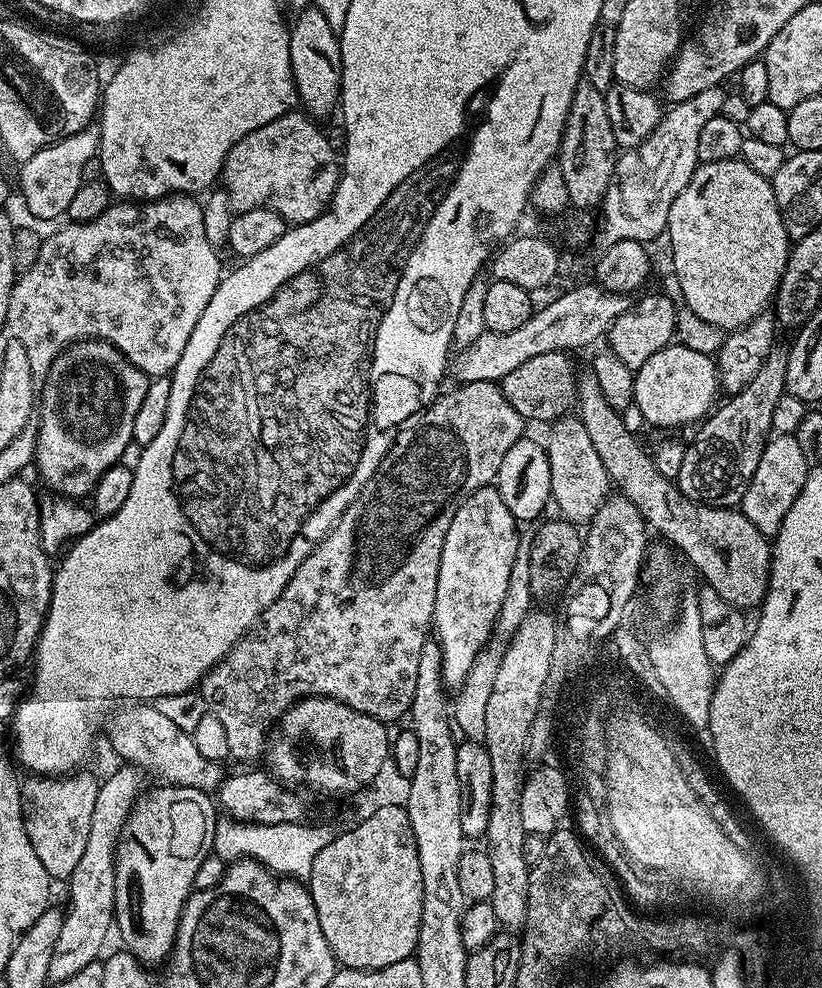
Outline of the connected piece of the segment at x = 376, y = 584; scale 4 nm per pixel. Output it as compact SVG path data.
M470 382L453 389L453 392L445 391L437 395L423 412L417 412L395 433L388 453L382 458L370 482L362 486L358 498L350 502L350 506L344 511L339 522L324 535L324 539L304 559L302 566L294 570L294 578L290 578L282 594L278 594L276 601L263 612L252 631L247 632L200 681L198 691L204 696L207 707L222 721L222 726L226 729L226 742L230 746L230 757L233 761L256 760L260 755L263 757L266 752L264 739L267 736L269 739L280 717L292 705L297 704L299 700L308 699L309 696L330 696L338 702L349 704L354 710L365 712L375 720L385 722L409 715L414 702L414 686L418 682L418 658L422 654L422 646L430 636L434 598L438 590L438 566L442 562L442 542L446 542L446 530L450 530L450 522L454 522L458 498L474 494L474 490L487 488L495 481L498 466L502 466L502 458L506 458L510 446L514 446L514 442L518 442L525 435L524 428L526 428L526 421L518 414L518 410L514 410L514 406L506 402L499 383Z

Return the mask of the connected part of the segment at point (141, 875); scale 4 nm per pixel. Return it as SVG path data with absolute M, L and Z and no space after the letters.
M158 787L145 791L132 807L116 847L114 928L120 931L123 951L141 962L171 957L180 915L194 891L198 866L212 852L218 819L217 805L209 793Z

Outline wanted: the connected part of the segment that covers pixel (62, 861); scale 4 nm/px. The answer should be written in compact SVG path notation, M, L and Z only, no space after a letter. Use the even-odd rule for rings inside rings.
M77 770L59 778L51 774L36 774L32 780L23 781L20 803L24 806L24 829L34 846L34 854L48 875L53 878L71 877L74 866L86 850L86 838L90 838L90 817L94 814L94 802L98 798L100 780L92 772Z

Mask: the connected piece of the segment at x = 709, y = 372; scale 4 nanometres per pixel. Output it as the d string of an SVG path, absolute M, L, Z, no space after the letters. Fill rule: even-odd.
M679 342L669 344L642 362L642 366L635 369L632 385L632 399L638 410L642 410L645 425L653 424L656 428L680 428L683 424L695 425L703 421L717 403L716 392L721 391L715 359Z

